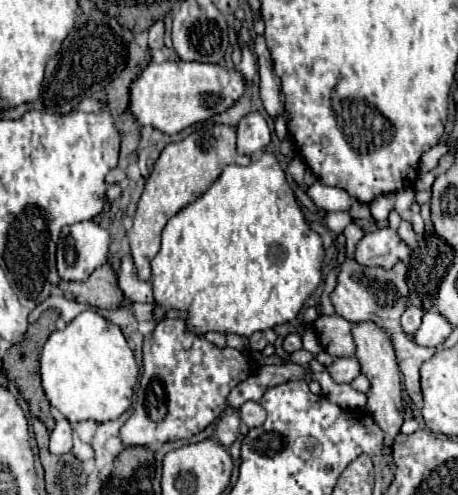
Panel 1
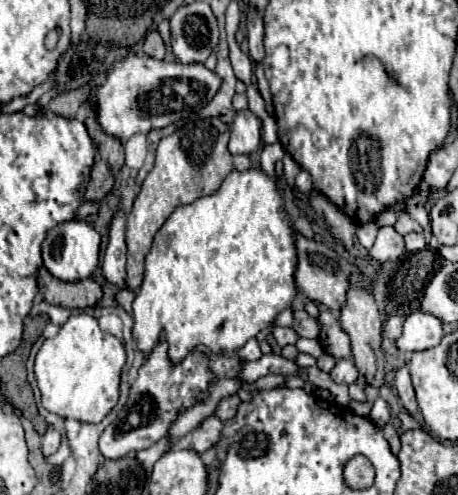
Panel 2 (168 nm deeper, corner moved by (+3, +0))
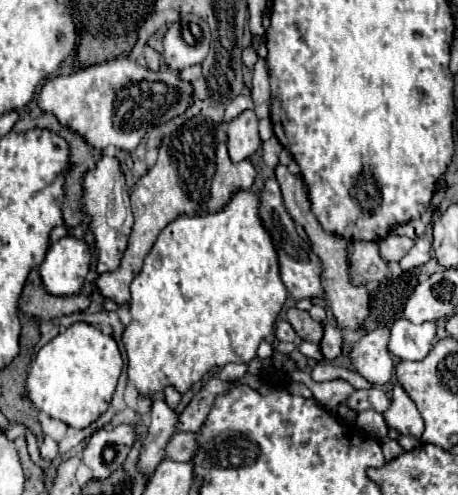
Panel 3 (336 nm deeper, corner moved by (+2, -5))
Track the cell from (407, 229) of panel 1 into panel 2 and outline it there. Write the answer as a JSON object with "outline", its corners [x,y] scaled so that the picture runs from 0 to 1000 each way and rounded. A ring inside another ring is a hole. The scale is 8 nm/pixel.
{"outline":[[[889,473],[884,493],[889,493],[893,509],[915,509],[928,501],[928,481],[924,481],[924,473]]]}

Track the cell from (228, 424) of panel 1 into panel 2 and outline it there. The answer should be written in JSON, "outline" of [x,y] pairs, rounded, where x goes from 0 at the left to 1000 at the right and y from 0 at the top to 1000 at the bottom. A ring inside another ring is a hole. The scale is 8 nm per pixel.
{"outline":[[[456,840],[452,848],[443,848],[434,857],[434,865],[421,869],[421,877],[417,877],[417,897],[413,897],[417,909],[426,909],[430,917],[443,917],[461,901],[469,901],[469,893],[478,889],[483,865],[487,865],[487,857],[474,840]]]}

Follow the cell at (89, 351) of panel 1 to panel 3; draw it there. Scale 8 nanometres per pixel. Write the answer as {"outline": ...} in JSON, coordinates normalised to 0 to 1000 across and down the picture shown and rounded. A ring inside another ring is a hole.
{"outline":[[[162,653],[83,709],[57,766],[61,802],[114,846],[131,846],[162,867],[183,867],[236,826],[266,737],[262,705],[245,681],[205,657]]]}

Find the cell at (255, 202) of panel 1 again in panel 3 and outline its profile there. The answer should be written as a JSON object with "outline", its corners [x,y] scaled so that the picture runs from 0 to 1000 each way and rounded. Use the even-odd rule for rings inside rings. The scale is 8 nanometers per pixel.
{"outline":[[[520,382],[485,426],[424,434],[424,438],[393,434],[384,446],[376,446],[371,455],[362,455],[349,467],[332,507],[323,511],[323,519],[314,527],[310,547],[297,556],[297,564],[284,576],[284,588],[288,588],[284,632],[293,640],[293,653],[279,657],[266,677],[266,693],[279,713],[279,770],[297,778],[306,798],[349,794],[362,778],[380,778],[393,794],[406,794],[415,786],[415,778],[432,774],[467,741],[489,741],[493,733],[541,733],[559,717],[568,689],[585,685],[598,673],[603,644],[616,628],[616,616],[624,612],[629,592],[624,592],[624,580],[616,580],[616,564],[607,556],[607,515],[598,507],[598,491],[590,491],[590,471],[581,467],[581,459],[572,459],[572,446],[563,442],[563,410],[568,410],[568,394],[559,386]]]}

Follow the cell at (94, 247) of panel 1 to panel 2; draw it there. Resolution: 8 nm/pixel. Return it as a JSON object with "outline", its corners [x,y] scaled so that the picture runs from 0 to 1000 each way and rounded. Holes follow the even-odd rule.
{"outline":[[[181,444],[138,448],[138,453],[111,461],[103,469],[94,493],[90,493],[94,533],[111,549],[111,558],[120,558],[124,566],[138,566],[138,570],[186,566],[212,541],[212,529],[216,529],[216,493],[221,493],[221,477],[216,477],[216,469],[203,465],[203,457],[186,453]]]}

